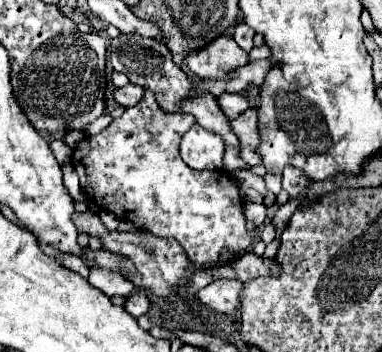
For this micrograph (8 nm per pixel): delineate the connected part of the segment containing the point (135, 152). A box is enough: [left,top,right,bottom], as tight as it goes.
[73,90,257,266]

